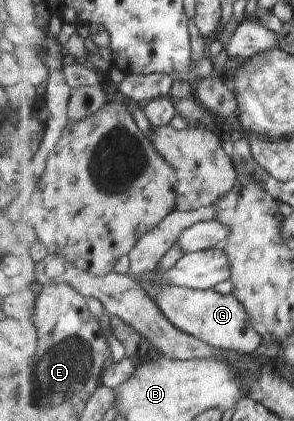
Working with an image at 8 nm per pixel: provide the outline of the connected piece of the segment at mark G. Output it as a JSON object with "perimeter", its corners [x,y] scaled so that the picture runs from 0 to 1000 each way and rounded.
{"perimeter":[[[568,679],[531,713],[554,743],[609,781],[731,824],[861,843],[901,815],[898,800],[857,774],[844,734],[796,696],[755,698],[731,684],[673,689],[622,679]]]}

